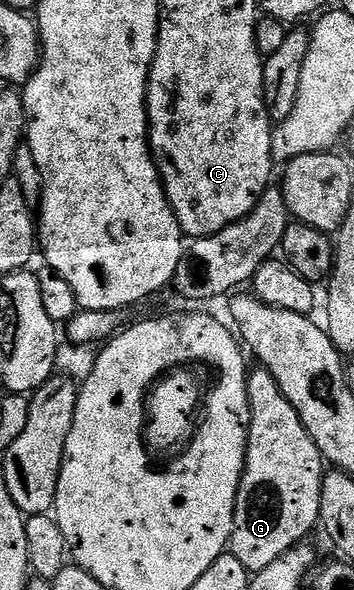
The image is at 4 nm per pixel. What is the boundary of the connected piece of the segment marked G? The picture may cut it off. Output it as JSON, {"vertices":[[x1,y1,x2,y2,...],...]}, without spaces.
{"vertices":[[256,368,248,375,248,447,244,461,244,475,236,497,236,511,232,525,230,552,250,572,259,572,270,568,286,551,301,545,304,538,313,529,317,529,320,520,320,497,322,480,326,473,324,457,318,452,310,432,302,428,298,412,282,396,282,388,262,368]]}

